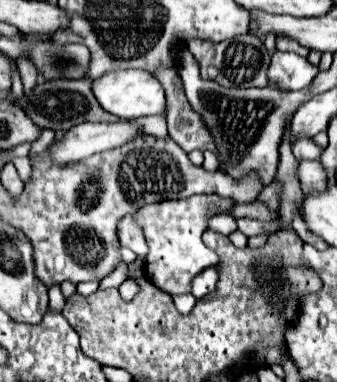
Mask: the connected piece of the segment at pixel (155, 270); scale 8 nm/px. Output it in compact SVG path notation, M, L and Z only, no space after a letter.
M197 194L181 200L163 200L157 204L143 206L137 212L135 220L141 226L149 244L149 254L145 260L149 280L171 296L189 292L191 280L201 270L217 264L217 254L209 250L201 240L203 232L209 228L209 218L215 214L229 214L233 206L235 202L231 198L219 194Z

